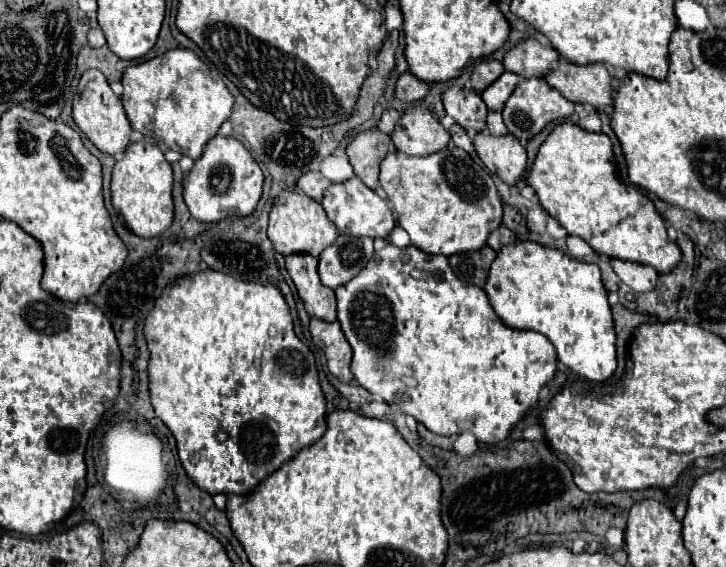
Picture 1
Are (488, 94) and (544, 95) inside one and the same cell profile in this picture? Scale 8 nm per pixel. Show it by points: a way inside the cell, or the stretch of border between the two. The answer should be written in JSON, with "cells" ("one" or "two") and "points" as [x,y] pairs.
{"cells":"two","points":[[502,111],[505,101],[515,90],[517,83],[522,81],[522,78]]}

